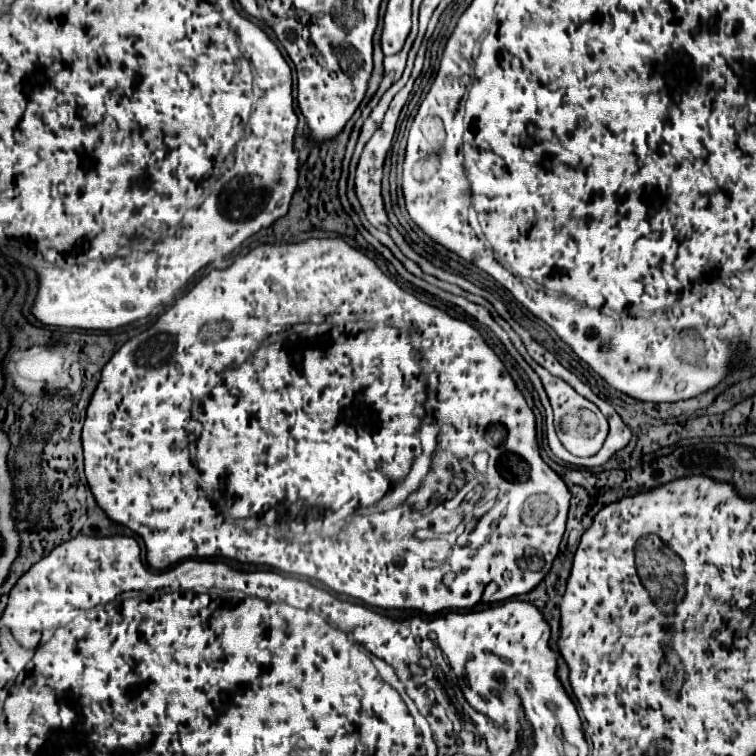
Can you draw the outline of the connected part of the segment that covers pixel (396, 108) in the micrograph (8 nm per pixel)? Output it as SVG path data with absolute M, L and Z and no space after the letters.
M396 95L382 119L382 125L376 129L376 133L372 135L372 139L366 143L362 155L360 155L360 161L358 161L358 169L356 169L356 179L354 179L354 193L364 209L364 215L366 219L386 231L390 227L390 221L386 217L386 211L384 211L384 203L382 203L382 195L380 195L380 181L382 181L382 165L384 165L384 157L386 157L386 151L390 149L390 143L392 143L392 137L394 137L394 129L396 129L396 121L398 121L398 113L402 109L402 105L406 103L408 95Z

